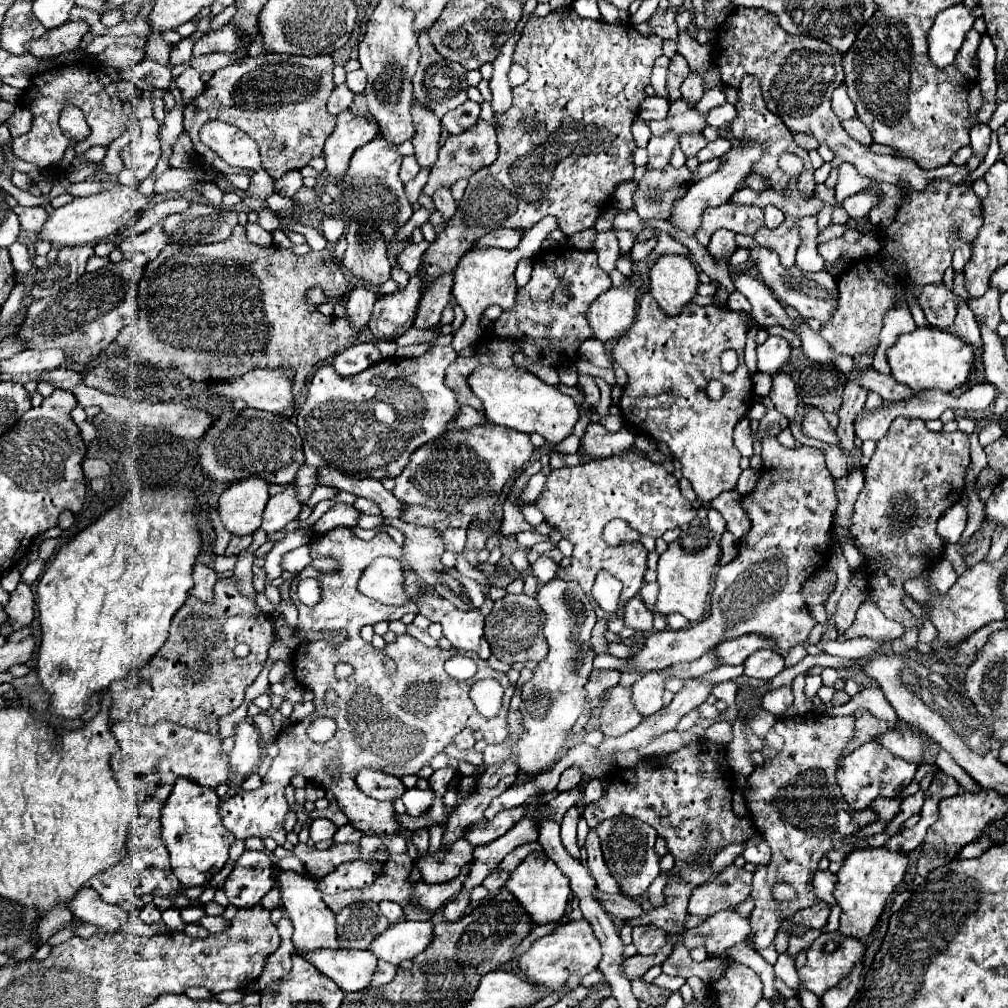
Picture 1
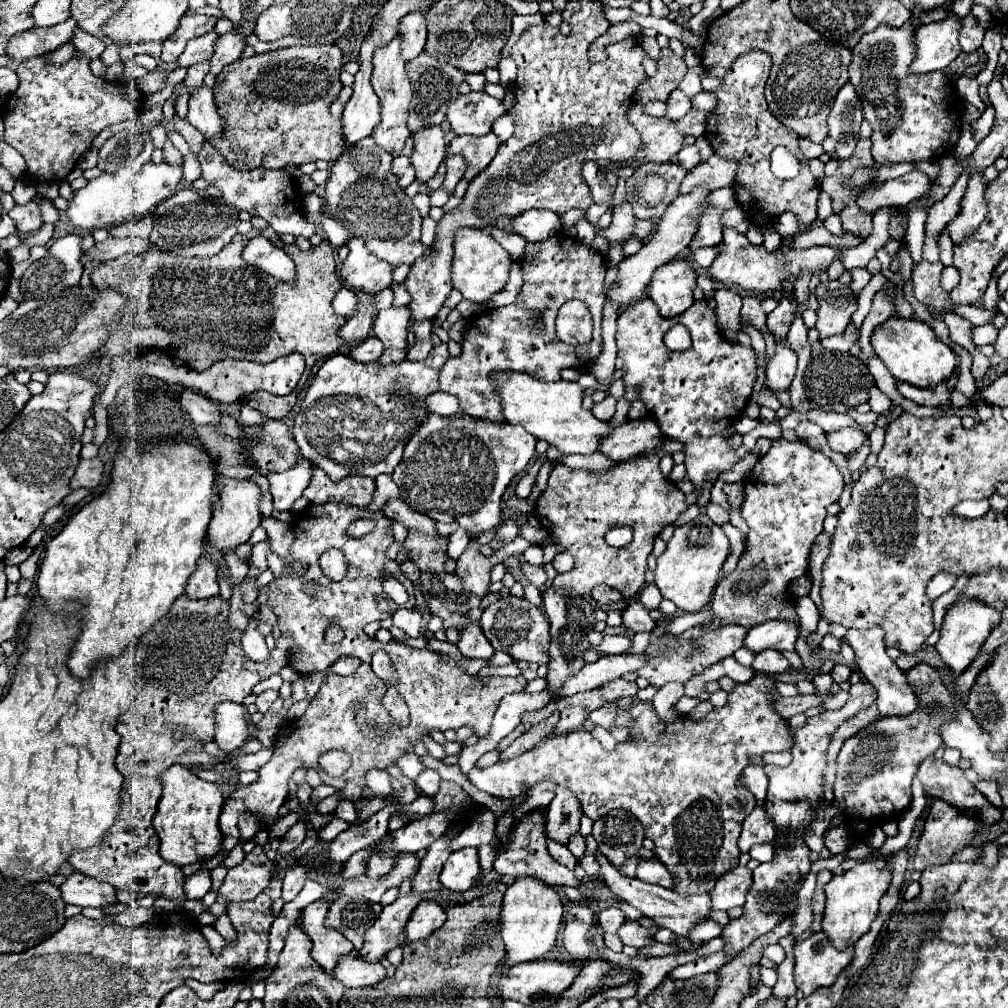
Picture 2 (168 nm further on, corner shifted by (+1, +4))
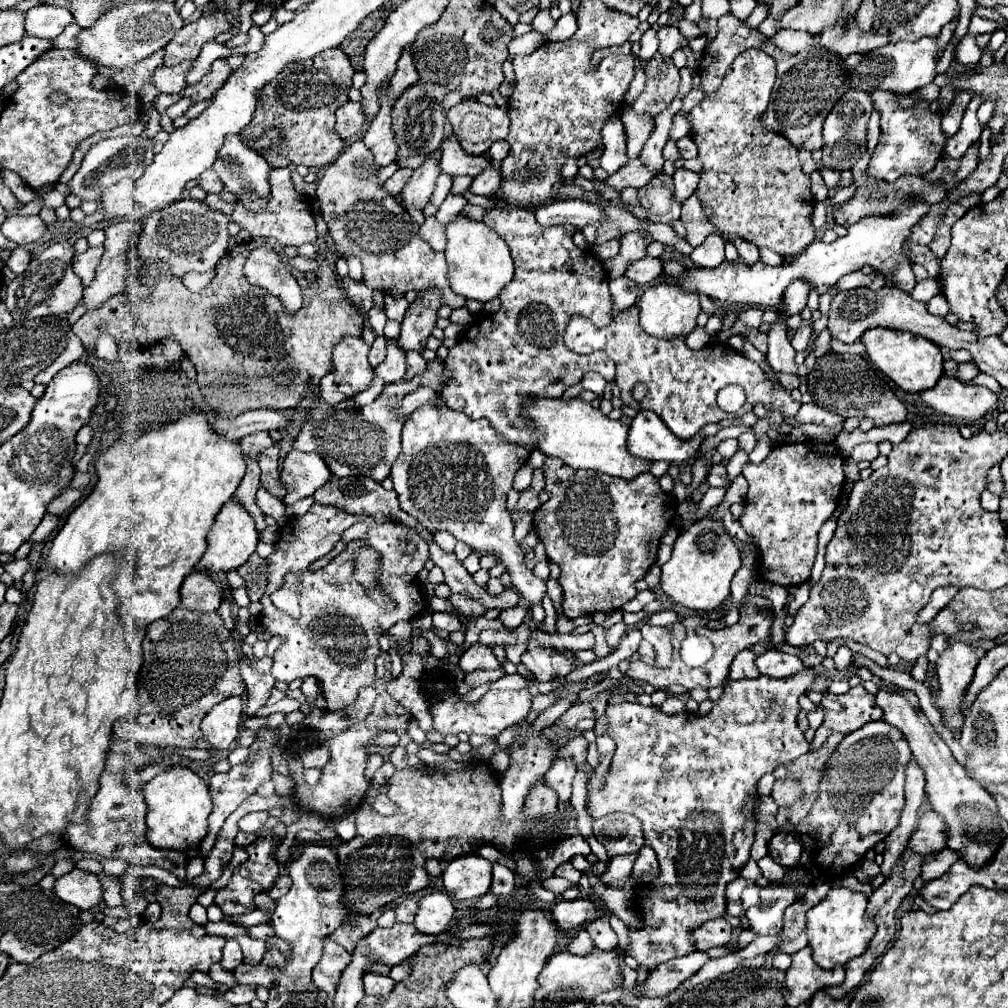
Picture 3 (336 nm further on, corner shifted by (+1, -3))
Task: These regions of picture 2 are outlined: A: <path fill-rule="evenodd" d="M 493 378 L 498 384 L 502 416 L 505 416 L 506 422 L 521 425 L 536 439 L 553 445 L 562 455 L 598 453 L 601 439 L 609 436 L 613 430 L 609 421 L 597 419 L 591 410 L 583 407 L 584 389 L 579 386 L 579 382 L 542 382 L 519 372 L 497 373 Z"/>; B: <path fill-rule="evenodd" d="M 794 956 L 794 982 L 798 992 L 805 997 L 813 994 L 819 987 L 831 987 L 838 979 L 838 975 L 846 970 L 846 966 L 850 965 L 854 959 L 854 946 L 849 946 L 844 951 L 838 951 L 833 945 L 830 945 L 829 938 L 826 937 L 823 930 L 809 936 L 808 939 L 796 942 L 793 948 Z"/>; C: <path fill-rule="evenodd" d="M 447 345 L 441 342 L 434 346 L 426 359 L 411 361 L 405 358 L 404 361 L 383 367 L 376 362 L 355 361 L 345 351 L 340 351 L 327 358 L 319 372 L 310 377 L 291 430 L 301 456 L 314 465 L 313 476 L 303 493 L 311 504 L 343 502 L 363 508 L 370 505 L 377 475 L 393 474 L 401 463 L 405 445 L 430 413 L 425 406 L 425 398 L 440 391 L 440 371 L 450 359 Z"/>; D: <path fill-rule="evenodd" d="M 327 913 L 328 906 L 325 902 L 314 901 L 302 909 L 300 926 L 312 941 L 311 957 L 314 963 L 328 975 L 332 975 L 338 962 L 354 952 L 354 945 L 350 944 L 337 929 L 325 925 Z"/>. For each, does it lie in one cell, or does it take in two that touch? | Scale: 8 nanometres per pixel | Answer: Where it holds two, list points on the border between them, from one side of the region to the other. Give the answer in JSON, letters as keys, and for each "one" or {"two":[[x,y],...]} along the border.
{"A":"one","B":"one","C":{"two":[[314,468],[320,468],[335,481],[349,474],[368,476],[374,479]]},"D":"one"}

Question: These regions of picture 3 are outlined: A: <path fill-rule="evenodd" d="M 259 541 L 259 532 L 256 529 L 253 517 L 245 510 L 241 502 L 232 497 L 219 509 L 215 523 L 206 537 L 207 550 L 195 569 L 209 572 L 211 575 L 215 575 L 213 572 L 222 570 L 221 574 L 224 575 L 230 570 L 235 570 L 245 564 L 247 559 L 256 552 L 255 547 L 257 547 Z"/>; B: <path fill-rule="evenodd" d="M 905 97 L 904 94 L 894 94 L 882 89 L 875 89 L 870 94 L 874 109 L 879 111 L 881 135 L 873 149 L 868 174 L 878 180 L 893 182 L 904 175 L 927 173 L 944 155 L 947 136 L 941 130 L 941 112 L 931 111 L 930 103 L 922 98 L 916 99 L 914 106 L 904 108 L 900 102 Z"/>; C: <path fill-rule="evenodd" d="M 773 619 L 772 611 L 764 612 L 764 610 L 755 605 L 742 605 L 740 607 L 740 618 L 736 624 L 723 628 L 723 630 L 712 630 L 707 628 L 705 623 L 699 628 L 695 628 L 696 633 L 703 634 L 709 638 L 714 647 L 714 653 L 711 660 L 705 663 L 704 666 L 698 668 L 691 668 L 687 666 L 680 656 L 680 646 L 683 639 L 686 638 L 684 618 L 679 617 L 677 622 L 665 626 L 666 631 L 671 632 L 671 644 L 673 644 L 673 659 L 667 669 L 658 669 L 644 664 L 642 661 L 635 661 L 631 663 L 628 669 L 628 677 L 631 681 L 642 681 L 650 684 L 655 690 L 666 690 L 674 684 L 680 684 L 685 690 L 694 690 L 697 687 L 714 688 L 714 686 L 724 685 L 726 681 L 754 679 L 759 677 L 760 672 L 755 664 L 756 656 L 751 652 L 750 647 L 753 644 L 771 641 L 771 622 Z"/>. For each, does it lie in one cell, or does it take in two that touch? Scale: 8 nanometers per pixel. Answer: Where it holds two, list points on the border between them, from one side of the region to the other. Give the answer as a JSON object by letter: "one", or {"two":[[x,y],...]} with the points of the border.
{"A":"one","B":"one","C":{"two":[[749,649],[743,649],[732,660],[725,678],[726,680]]}}

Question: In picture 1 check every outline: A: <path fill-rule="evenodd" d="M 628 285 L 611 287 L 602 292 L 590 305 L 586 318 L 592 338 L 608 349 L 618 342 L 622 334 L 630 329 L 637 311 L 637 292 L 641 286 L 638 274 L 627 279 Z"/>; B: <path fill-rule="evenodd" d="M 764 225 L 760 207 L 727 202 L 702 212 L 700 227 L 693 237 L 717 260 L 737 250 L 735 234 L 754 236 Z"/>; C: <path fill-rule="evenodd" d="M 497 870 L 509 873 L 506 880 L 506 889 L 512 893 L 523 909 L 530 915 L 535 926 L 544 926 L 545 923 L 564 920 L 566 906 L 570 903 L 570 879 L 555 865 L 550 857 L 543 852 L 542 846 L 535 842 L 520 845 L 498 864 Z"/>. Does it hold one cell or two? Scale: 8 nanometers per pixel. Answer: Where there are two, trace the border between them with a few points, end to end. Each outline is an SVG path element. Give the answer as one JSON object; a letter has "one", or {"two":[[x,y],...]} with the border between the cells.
{"A":"one","B":{"two":[[734,234],[729,228],[718,228],[711,235],[707,246]]},"C":{"two":[[542,852],[537,850],[530,852],[511,874]]}}

